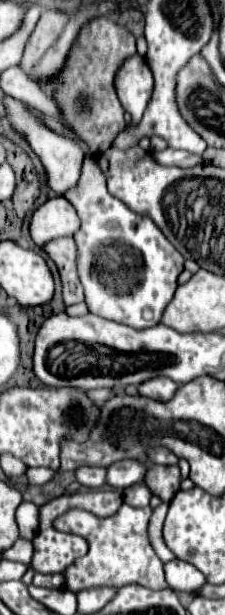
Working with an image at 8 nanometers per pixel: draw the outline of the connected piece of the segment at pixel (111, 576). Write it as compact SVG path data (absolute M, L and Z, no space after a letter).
M127 503L119 507L119 511L107 519L95 517L93 513L81 511L81 509L71 509L71 513L63 513L61 517L55 519L55 527L59 531L67 533L77 533L87 539L89 543L89 553L75 561L67 571L67 589L77 593L87 587L97 587L97 585L113 585L113 587L123 587L127 583L137 583L149 589L165 589L165 577L163 577L163 563L155 555L151 541L147 537L147 525L151 517L151 507L135 509Z

